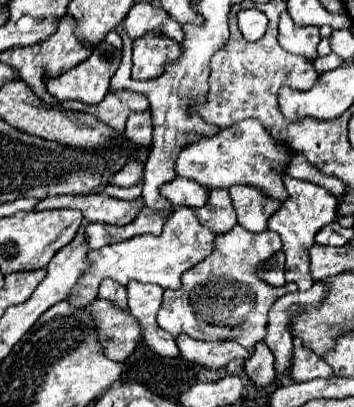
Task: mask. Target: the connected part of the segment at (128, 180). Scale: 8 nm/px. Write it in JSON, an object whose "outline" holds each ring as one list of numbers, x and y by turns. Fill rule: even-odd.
{"outline":[[131,158,127,162,127,166,111,178,111,184,117,184,117,186,133,186,133,184,137,184,139,178,143,178,143,164]]}

